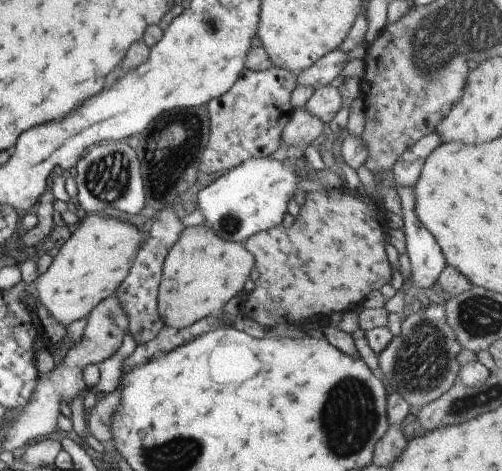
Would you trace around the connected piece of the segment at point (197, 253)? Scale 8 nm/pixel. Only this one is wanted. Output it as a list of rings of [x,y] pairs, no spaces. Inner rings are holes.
[[[203,224],[182,229],[177,241],[169,248],[162,263],[161,279],[158,285],[157,305],[158,312],[164,325],[181,329],[193,322],[218,313],[221,307],[242,289],[247,281],[251,268],[254,266],[254,257],[243,246],[242,242],[226,240],[215,232],[210,232]]]

